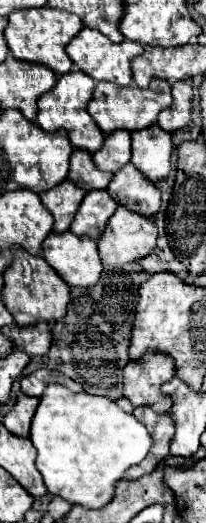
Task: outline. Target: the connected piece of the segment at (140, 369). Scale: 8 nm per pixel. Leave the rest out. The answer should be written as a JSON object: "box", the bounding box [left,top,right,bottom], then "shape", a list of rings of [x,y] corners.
{"box":[124,352,174,414],"shape":[[[148,352],[140,362],[124,368],[124,396],[134,408],[150,406],[158,414],[166,414],[172,402],[160,392],[160,386],[174,376],[174,360],[160,352]]]}

